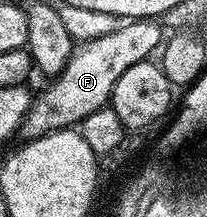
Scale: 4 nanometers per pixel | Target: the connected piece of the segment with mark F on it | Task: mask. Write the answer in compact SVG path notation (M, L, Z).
M149 18L126 20L118 24L115 30L88 39L83 46L75 45L67 66L39 98L37 95L31 101L30 110L22 121L21 137L29 140L50 134L53 130L77 127L77 122L85 123L92 112L103 109L110 101L112 88L116 88L116 80L120 80L132 64L147 61L153 55L150 53L154 49L155 53L163 45L164 33L160 23Z

